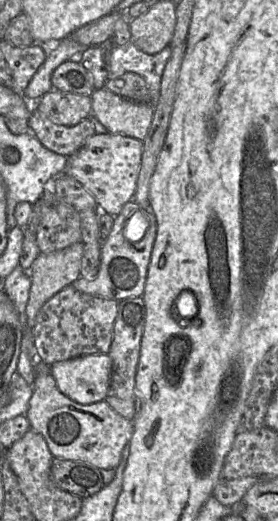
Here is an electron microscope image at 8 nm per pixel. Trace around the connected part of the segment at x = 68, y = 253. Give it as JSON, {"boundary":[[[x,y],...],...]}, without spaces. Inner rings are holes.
{"boundary":[[[77,242],[59,251],[40,252],[32,263],[29,270],[31,288],[25,310],[29,329],[33,329],[41,307],[81,276],[83,246],[82,242]]]}

